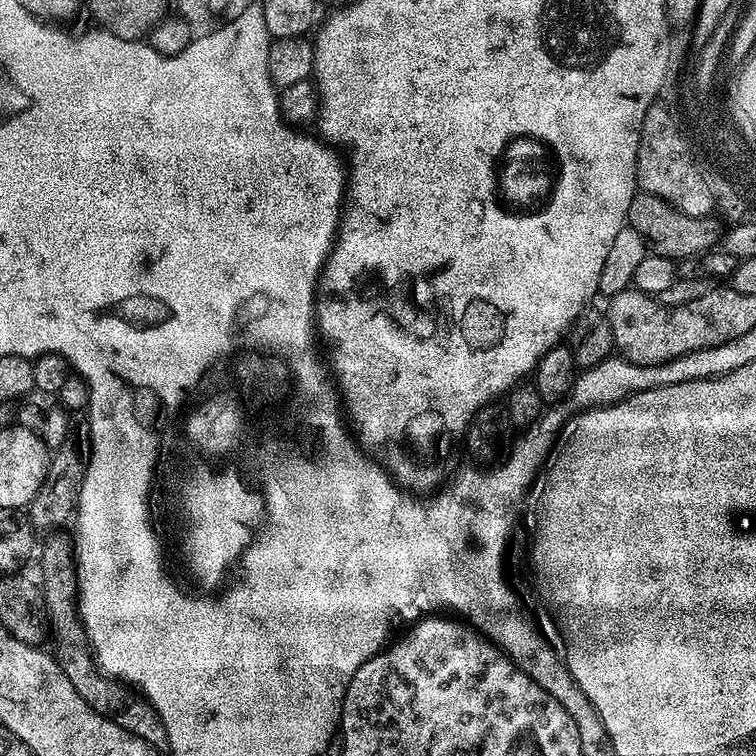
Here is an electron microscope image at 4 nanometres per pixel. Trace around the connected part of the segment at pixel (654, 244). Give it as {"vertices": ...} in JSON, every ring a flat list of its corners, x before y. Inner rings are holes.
{"vertices":[[637,191,635,198,630,202,627,227,637,232,644,239,645,245,655,255,665,256,679,262,701,257,710,252,721,241,721,221,712,219,711,215,686,216,676,211,672,205,665,203,664,200,659,200,648,192]]}

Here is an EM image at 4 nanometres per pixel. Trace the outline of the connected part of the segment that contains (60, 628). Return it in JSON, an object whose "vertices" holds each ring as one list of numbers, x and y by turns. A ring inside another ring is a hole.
{"vertices":[[60,534,47,537,44,553,40,556,40,572,44,575,42,587,44,589,44,604,48,608,48,619,51,631,56,631,56,648,54,655,58,666,62,666,62,674,70,678,74,690,98,714,113,720,124,731,136,735,144,743,148,743,154,750,163,754,171,753,170,738,166,734,166,726,158,718,158,714,151,705,143,701,124,700,125,689,117,681,107,677,99,668,92,654,88,642,88,635,84,633,84,625,78,617,78,593,76,591,76,557,71,543,63,540]]}

